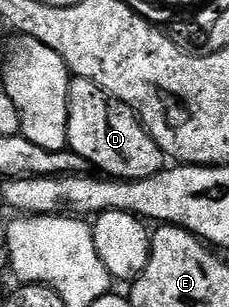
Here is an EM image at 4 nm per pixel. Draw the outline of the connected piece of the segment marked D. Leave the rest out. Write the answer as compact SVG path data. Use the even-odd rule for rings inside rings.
M79 78L73 79L68 85L68 148L80 155L93 169L101 168L96 170L105 177L117 180L150 178L166 164L164 153L156 145L151 134L144 129L135 112L130 111L119 100L113 100L94 82Z

